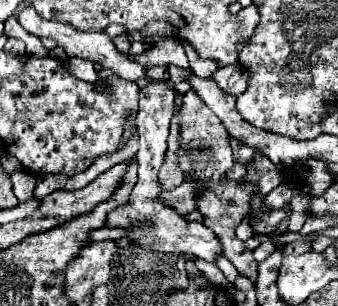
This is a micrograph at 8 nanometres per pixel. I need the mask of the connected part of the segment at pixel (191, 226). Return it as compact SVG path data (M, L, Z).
M148 84L140 90L140 112L136 116L136 128L140 134L140 150L136 154L136 166L138 166L138 182L134 184L134 192L124 204L124 208L116 208L116 212L108 214L106 228L120 228L126 232L126 238L130 238L136 246L144 250L154 252L172 252L172 254L194 254L196 258L204 258L208 262L214 262L214 256L222 252L220 240L216 234L206 228L202 222L188 222L184 216L180 216L172 206L158 200L162 194L162 184L158 180L158 170L164 162L168 144L168 128L174 108L174 88L168 84Z

